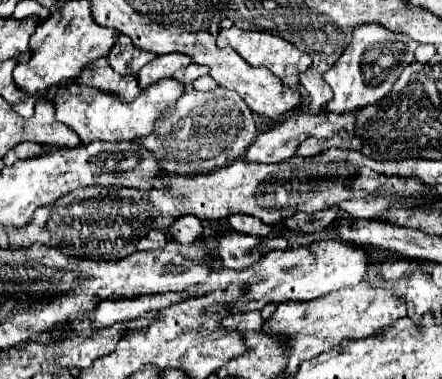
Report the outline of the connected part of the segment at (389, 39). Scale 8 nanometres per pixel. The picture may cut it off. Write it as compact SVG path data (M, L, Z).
M364 24L362 28L356 28L350 46L344 50L338 62L324 74L324 82L334 92L334 98L324 106L324 110L348 114L368 104L376 104L378 100L388 96L402 70L414 60L416 48L418 42L410 40L404 34L390 32L378 24Z

